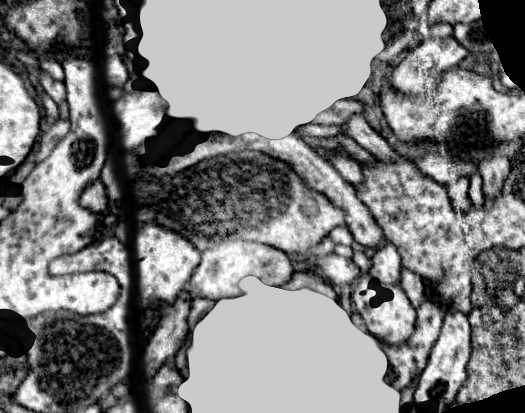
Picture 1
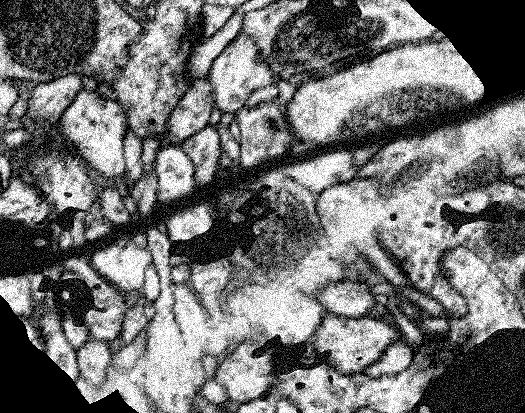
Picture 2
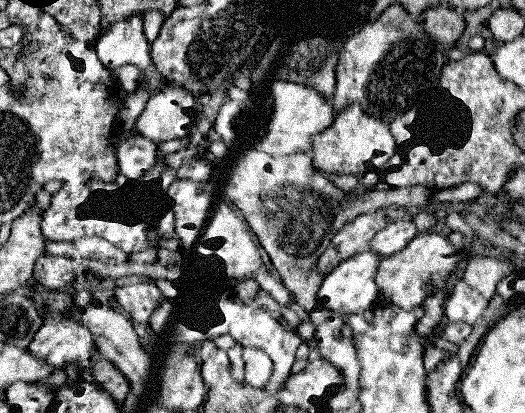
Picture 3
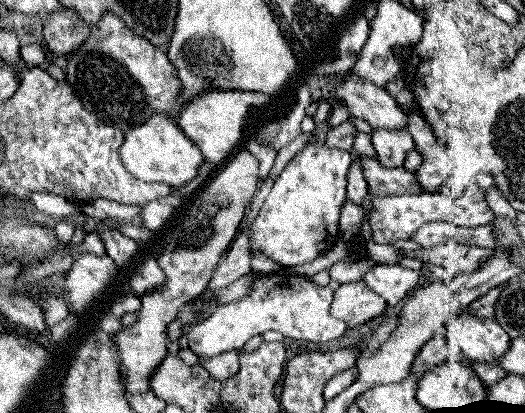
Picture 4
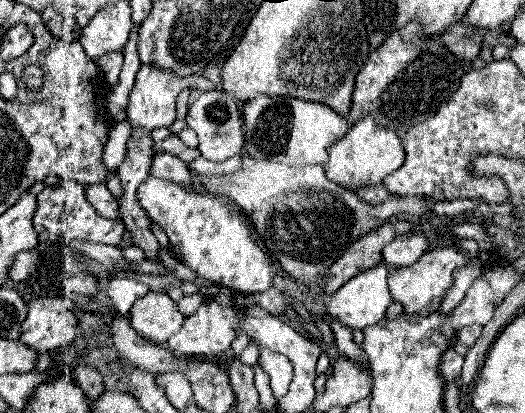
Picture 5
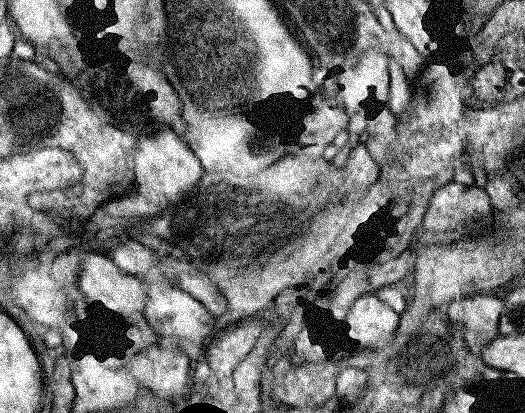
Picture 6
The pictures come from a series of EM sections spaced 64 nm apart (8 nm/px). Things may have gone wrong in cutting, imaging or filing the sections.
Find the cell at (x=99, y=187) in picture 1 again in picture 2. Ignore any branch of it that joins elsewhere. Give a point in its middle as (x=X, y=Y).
(x=397, y=359)

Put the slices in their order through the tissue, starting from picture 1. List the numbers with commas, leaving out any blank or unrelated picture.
1, 6, 2, 5, 3, 4

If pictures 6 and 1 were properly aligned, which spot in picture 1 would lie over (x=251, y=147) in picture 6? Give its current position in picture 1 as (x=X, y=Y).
(x=252, y=268)

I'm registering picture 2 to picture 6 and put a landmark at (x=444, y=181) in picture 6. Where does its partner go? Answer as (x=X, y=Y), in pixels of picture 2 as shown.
(x=124, y=107)

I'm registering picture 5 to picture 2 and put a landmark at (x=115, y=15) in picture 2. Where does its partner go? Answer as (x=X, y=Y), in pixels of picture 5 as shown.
(x=28, y=116)

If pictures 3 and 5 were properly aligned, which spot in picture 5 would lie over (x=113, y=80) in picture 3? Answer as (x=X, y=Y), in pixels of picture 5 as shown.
(x=96, y=74)

